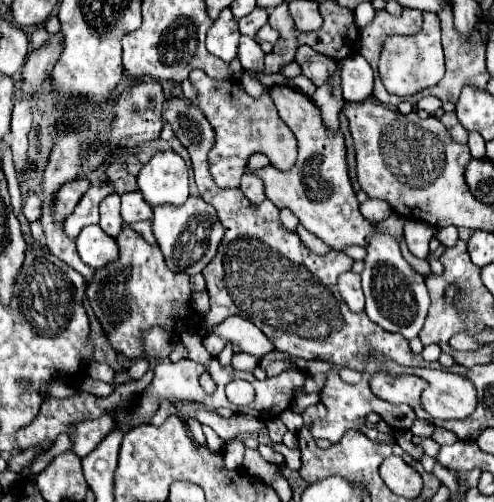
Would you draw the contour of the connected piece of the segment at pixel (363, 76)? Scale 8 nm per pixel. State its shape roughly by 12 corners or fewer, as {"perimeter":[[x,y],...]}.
{"perimeter":[[362,55],[342,59],[342,95],[372,95],[372,67]]}

